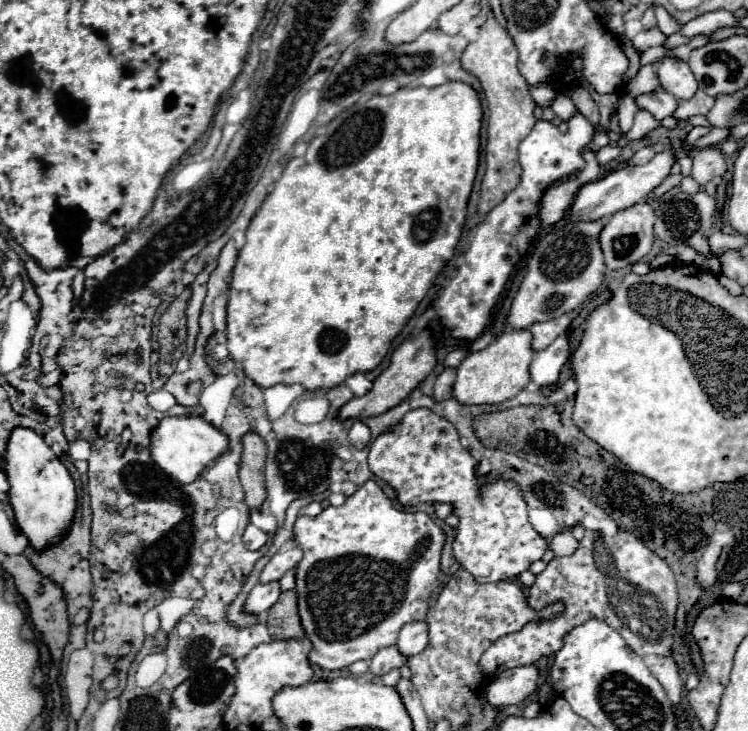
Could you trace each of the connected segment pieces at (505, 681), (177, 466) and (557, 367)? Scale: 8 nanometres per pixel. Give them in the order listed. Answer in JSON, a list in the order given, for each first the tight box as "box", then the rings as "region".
[{"box":[487,666,539,706],"region":[[[519,666],[505,670],[487,684],[487,702],[491,706],[521,704],[537,690],[539,672],[535,666]]]},{"box":[149,416,229,484],"region":[[[165,416],[157,428],[151,432],[149,452],[153,462],[175,480],[189,484],[209,466],[219,454],[229,450],[229,440],[199,416]]]},{"box":[529,332,571,388],"region":[[[565,332],[563,336],[559,336],[557,340],[553,340],[543,352],[537,352],[533,356],[531,366],[529,366],[531,380],[539,388],[555,384],[557,378],[559,378],[559,372],[561,372],[563,364],[569,358],[569,354],[571,354],[571,350],[569,350],[569,332]]]}]

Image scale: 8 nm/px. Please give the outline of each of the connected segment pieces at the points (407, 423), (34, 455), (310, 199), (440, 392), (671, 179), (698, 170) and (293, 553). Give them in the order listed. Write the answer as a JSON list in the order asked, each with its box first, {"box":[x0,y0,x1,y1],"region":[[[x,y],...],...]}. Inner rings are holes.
[{"box":[367,408,547,584],"region":[[[415,408],[407,412],[399,424],[381,432],[369,448],[367,462],[371,472],[395,490],[401,506],[417,506],[419,502],[449,502],[453,506],[453,514],[459,516],[459,526],[453,540],[453,556],[461,568],[473,574],[475,582],[479,584],[517,578],[535,560],[541,560],[543,552],[547,550],[547,540],[541,538],[529,522],[527,504],[519,484],[497,474],[479,474],[477,460],[467,448],[461,446],[455,426],[429,408]]]},{"box":[5,428,75,550],"region":[[[13,428],[5,448],[5,476],[9,480],[9,502],[15,510],[15,520],[29,542],[41,550],[47,544],[59,542],[69,530],[75,514],[75,484],[61,460],[47,446],[43,436],[31,428]]]},{"box":[227,82,483,390],"region":[[[447,82],[437,88],[401,88],[391,96],[373,96],[369,100],[357,102],[333,118],[323,128],[323,132],[309,142],[303,156],[291,158],[287,162],[281,178],[275,182],[273,192],[265,198],[247,228],[247,242],[237,256],[233,280],[229,284],[227,348],[229,356],[241,364],[247,378],[251,378],[261,388],[271,388],[275,384],[301,384],[305,390],[329,390],[343,384],[345,378],[355,372],[373,370],[385,358],[393,338],[413,316],[417,304],[425,298],[435,276],[455,252],[479,164],[481,118],[483,110],[479,96],[469,84]],[[449,194],[455,194],[455,208],[449,208],[447,204]]]},{"box":[433,368,455,396],"region":[[[445,368],[435,382],[433,396],[451,396],[451,386],[455,382],[455,368]]]},{"box":[653,174,683,198],"region":[[[673,174],[673,176],[667,176],[655,190],[653,190],[653,196],[655,198],[661,198],[665,192],[669,192],[671,188],[675,188],[675,186],[679,186],[679,182],[683,180],[683,176],[681,174]]]},{"box":[691,148,727,186],"region":[[[703,148],[693,156],[693,168],[691,178],[705,186],[713,178],[721,178],[727,172],[727,164],[723,158],[723,152],[717,148]]]},{"box":[259,541,303,584],"region":[[[288,541],[280,548],[275,556],[269,560],[269,564],[263,568],[263,572],[261,572],[261,576],[259,576],[259,582],[261,582],[261,584],[267,584],[267,582],[273,582],[273,580],[281,580],[283,574],[285,574],[287,570],[295,568],[301,558],[303,558],[303,552],[297,548],[295,541]]]}]

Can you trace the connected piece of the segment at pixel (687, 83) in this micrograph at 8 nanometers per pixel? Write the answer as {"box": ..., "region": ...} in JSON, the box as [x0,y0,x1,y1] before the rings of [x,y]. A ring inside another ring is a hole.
{"box":[659,56,697,100],"region":[[[673,56],[659,62],[659,84],[679,100],[689,100],[697,92],[697,80],[689,64]]]}

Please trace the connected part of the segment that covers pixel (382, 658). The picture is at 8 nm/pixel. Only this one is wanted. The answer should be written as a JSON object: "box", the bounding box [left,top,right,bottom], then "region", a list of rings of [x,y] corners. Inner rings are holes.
{"box":[369,646,405,678],"region":[[[389,646],[389,648],[381,648],[373,658],[371,658],[371,662],[369,662],[369,670],[371,670],[371,674],[375,676],[375,678],[379,678],[379,676],[383,676],[383,674],[387,674],[389,670],[393,670],[393,668],[401,668],[405,664],[405,660],[403,660],[403,656],[399,654],[399,650],[395,648],[395,646]]]}

